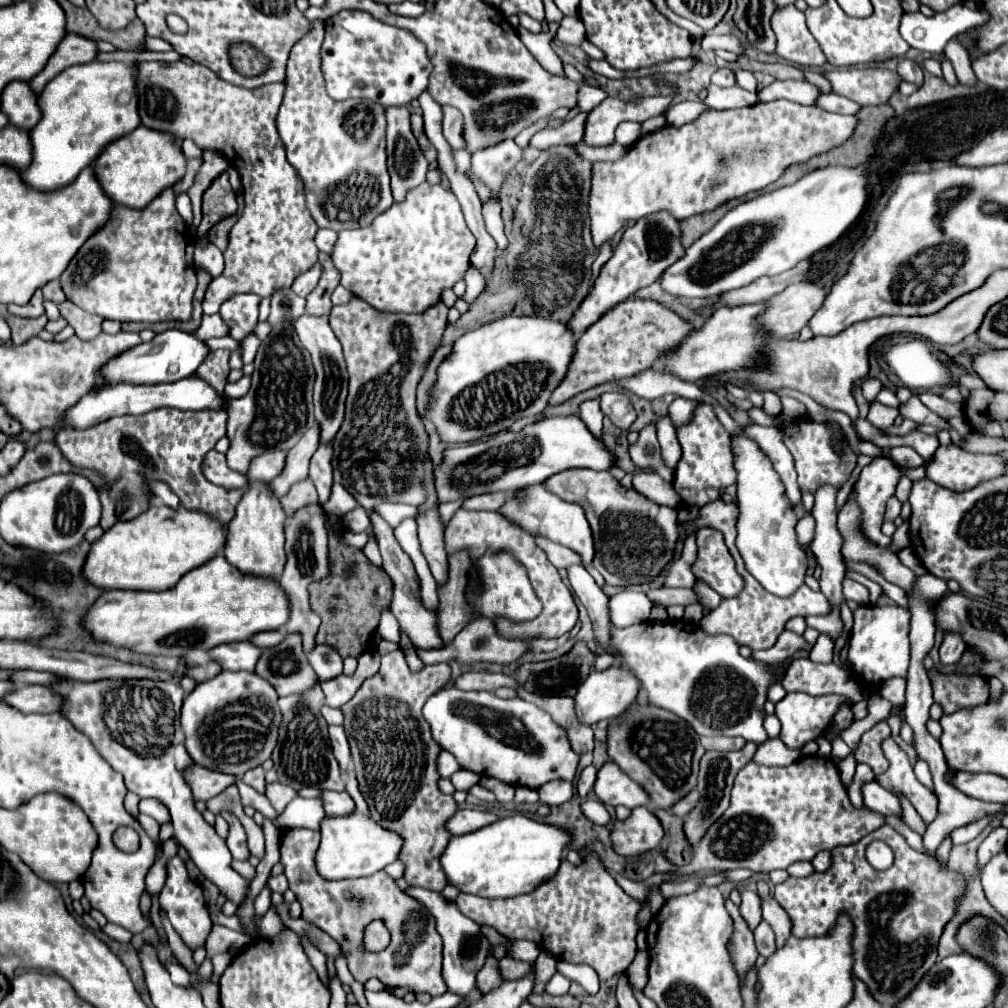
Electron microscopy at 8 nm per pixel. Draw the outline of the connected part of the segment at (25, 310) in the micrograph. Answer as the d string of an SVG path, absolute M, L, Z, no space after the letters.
M36 290L34 296L32 296L32 300L28 304L24 304L24 306L10 304L8 310L10 310L10 314L22 316L22 318L38 318L38 316L42 316L44 314L44 298L42 298L42 292Z

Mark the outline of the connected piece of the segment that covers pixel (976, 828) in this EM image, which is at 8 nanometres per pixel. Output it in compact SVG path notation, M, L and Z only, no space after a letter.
M986 818L986 822L974 822L974 826L962 826L958 830L954 830L954 834L950 834L954 844L966 844L970 840L974 840L994 818Z

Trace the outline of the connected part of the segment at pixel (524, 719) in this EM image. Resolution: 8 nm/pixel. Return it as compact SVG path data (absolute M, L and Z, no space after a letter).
M450 686L438 690L438 694L432 694L424 704L422 714L430 724L432 738L438 742L438 746L442 746L442 750L454 754L462 770L470 770L480 776L492 776L498 778L500 782L512 786L526 786L526 788L540 788L550 780L558 778L572 780L576 774L580 758L572 752L566 732L552 722L550 714L542 712L530 702L524 702L522 698L502 700L494 692L462 692Z

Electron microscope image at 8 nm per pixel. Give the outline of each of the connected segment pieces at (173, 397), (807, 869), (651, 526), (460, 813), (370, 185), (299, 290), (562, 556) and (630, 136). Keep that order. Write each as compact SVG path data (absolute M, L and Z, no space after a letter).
M198 376L182 378L178 382L160 384L160 386L136 386L136 384L116 384L116 386L104 386L98 390L92 390L92 394L82 396L66 414L62 414L62 426L60 428L90 428L96 426L112 416L122 414L146 414L154 408L180 408L180 410L206 410L206 408L224 408L224 396L216 394L216 390L206 384Z
M796 862L794 866L788 868L790 876L808 876L814 872L814 866L810 862Z
M564 470L544 482L546 490L566 502L576 502L584 508L594 534L594 568L604 576L606 584L632 586L656 578L672 560L678 538L676 508L660 506L636 490L626 490L608 472L596 470Z
M458 808L456 814L446 822L446 830L450 830L452 836L460 836L460 834L474 832L482 826L488 826L494 820L498 818L492 812L478 810L478 808Z
M314 20L308 34L292 46L284 78L284 98L276 116L276 128L286 146L288 162L298 170L304 182L306 205L312 218L318 226L328 226L338 232L344 228L368 226L378 214L392 206L394 198L390 194L390 176L386 170L384 106L370 100L338 102L326 94L320 70L322 40L324 40L324 22Z
M308 270L299 275L293 282L291 288L296 294L306 298L317 286L322 270Z
M536 538L536 544L546 552L548 560L556 566L556 568L570 568L572 564L582 564L582 558L578 558L578 554L574 554L574 550L554 544L548 538Z
M622 122L616 128L616 142L618 144L632 144L640 138L640 124L636 122Z

